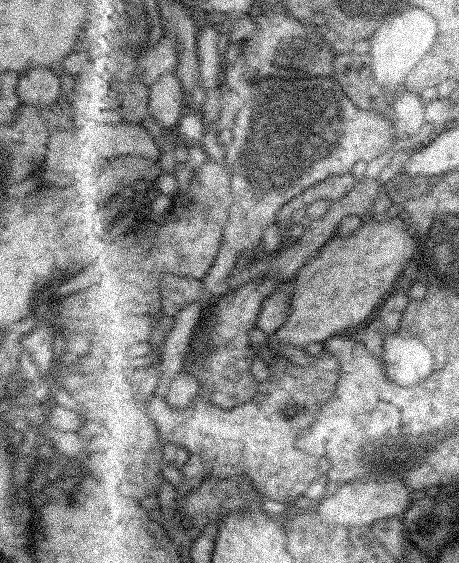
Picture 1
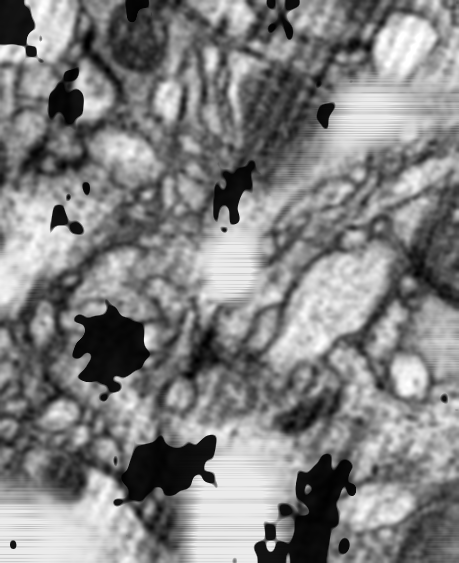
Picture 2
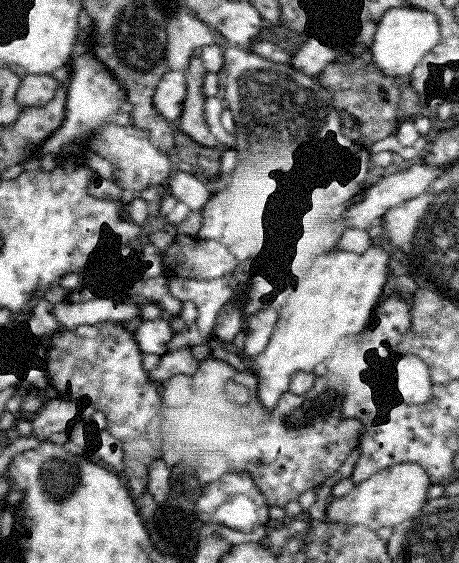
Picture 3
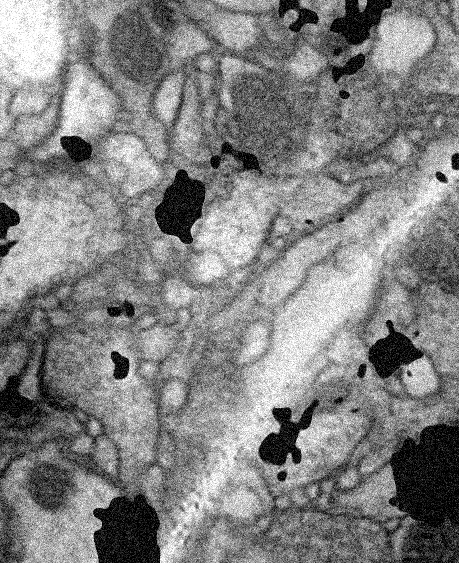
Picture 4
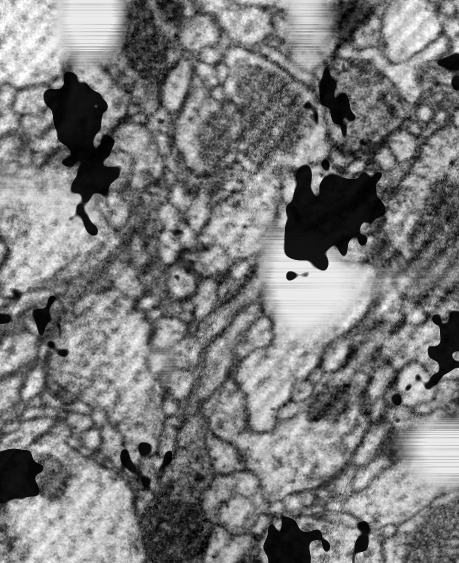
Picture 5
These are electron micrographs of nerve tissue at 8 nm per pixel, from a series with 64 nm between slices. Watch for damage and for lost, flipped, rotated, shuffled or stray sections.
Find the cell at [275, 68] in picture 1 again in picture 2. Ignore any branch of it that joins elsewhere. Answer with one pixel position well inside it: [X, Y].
[283, 51]

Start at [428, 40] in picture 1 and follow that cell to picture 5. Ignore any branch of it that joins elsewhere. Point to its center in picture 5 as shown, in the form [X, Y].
[412, 21]

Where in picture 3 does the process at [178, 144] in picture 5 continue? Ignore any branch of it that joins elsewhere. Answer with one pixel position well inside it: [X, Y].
[192, 122]

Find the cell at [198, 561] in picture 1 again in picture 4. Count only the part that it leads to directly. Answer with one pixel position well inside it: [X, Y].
[224, 542]

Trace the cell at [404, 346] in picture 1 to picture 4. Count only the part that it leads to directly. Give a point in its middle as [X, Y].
[419, 379]

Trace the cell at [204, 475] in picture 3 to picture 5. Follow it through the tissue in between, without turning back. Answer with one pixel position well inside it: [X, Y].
[225, 459]

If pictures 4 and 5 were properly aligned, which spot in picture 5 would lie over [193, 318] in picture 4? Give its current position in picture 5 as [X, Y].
[198, 311]

